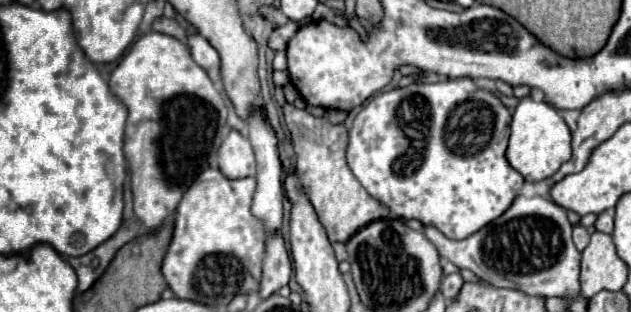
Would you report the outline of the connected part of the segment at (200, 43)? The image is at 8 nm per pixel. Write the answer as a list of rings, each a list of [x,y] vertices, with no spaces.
[[[192,35],[186,39],[192,57],[196,59],[196,63],[200,63],[200,67],[204,67],[204,71],[210,75],[212,81],[220,81],[220,55],[218,51],[200,35]]]

